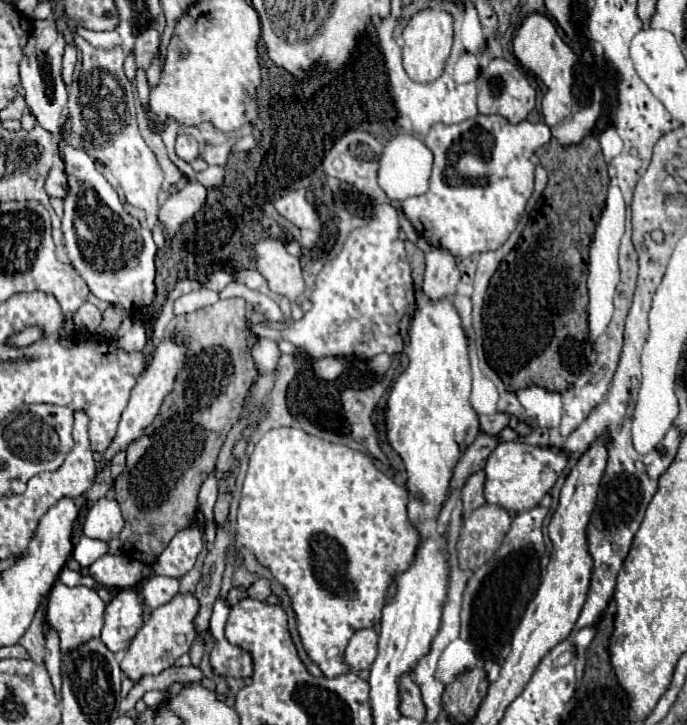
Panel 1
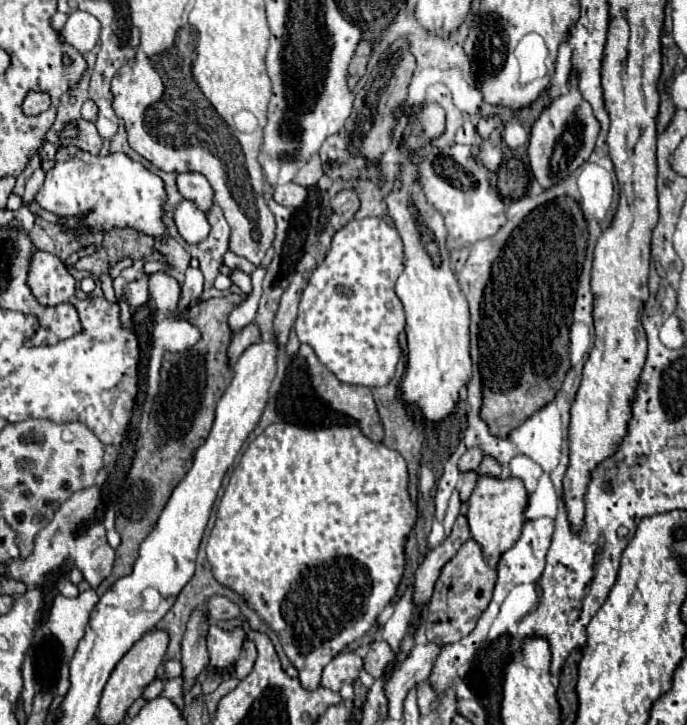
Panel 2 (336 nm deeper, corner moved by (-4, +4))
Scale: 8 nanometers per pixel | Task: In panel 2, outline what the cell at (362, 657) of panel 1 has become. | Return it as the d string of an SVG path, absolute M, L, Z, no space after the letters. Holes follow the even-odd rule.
M342 652L342 654L334 656L332 662L324 668L320 686L334 690L334 692L340 692L340 688L344 684L352 684L358 678L362 664L364 662L356 652Z

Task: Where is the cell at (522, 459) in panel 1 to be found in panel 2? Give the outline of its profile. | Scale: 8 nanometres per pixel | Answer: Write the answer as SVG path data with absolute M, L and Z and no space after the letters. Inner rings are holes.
M492 476L478 478L476 488L472 490L470 500L468 500L468 522L470 522L472 538L482 546L490 562L500 558L520 538L526 506L528 506L526 488L520 478L512 478L512 476L504 480L492 478Z

